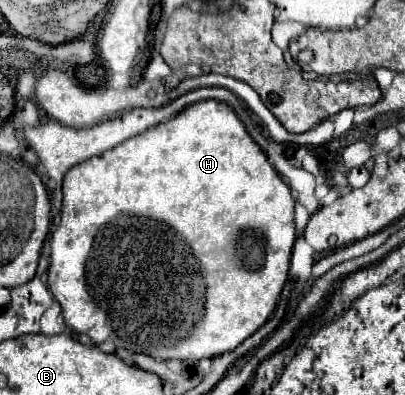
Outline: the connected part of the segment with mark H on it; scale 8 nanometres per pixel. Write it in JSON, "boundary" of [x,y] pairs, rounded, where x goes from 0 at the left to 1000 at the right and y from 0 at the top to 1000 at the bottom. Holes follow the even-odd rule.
{"boundary":[[[501,253],[491,263],[472,263],[462,278],[452,278],[417,309],[363,324],[358,334],[309,354],[304,365],[289,365],[284,375],[180,420],[160,441],[151,567],[126,597],[126,678],[121,678],[121,709],[116,709],[121,734],[136,749],[136,759],[151,770],[160,820],[190,846],[215,846],[240,871],[279,866],[294,881],[314,881],[314,886],[338,881],[338,891],[368,896],[373,906],[398,906],[398,911],[427,911],[427,906],[496,911],[496,906],[546,901],[551,891],[585,881],[615,846],[644,830],[679,785],[684,754],[709,709],[719,628],[728,615],[723,516],[728,506],[714,486],[714,471],[674,430],[654,385],[610,339],[600,309],[585,299],[575,273],[565,273],[556,258],[531,258],[531,253],[511,253],[511,258]],[[373,557],[407,557],[407,567],[417,567],[427,587],[373,587]],[[348,790],[388,790],[388,805],[398,805],[388,820],[447,825],[462,841],[477,841],[477,851],[467,851],[467,861],[447,861],[447,871],[368,871],[368,861],[358,861],[358,830],[348,830]]]}

